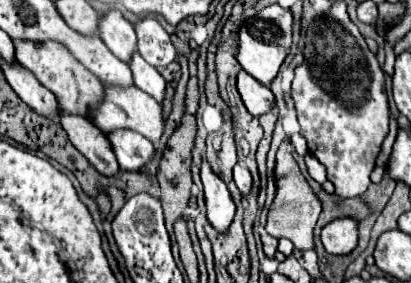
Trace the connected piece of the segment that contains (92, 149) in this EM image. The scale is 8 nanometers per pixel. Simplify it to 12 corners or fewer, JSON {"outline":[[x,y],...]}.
{"outline":[[63,112],[71,144],[99,174],[115,176],[119,164],[107,134],[93,122]]}

